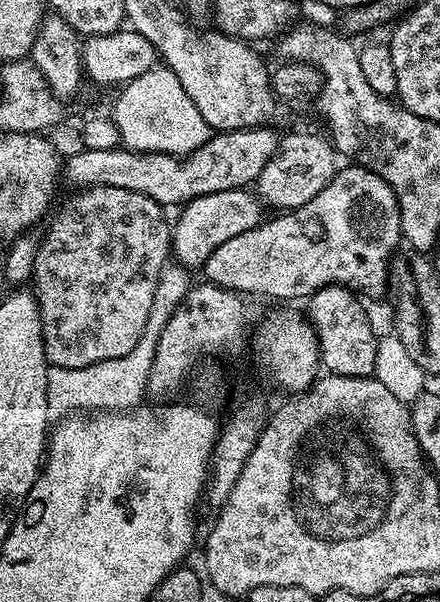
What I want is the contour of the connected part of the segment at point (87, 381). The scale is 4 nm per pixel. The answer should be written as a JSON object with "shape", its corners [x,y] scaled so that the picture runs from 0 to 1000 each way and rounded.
{"shape":[[[395,432],[368,440],[357,462],[357,485],[348,485],[348,512],[339,512],[339,533],[330,538],[330,551],[320,551],[320,565],[311,565],[311,578],[302,578],[293,591],[202,605],[202,611],[116,608],[109,613],[107,669],[118,696],[141,698],[173,684],[286,684],[309,679],[327,666],[366,551],[375,551],[375,538],[384,538],[393,518],[402,518],[427,488],[434,477],[430,462],[432,450]]]}

